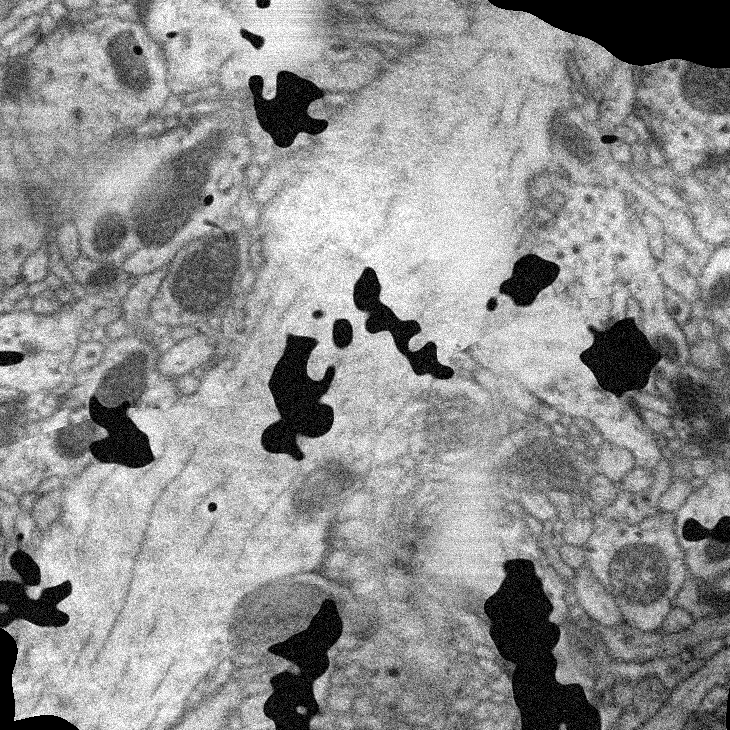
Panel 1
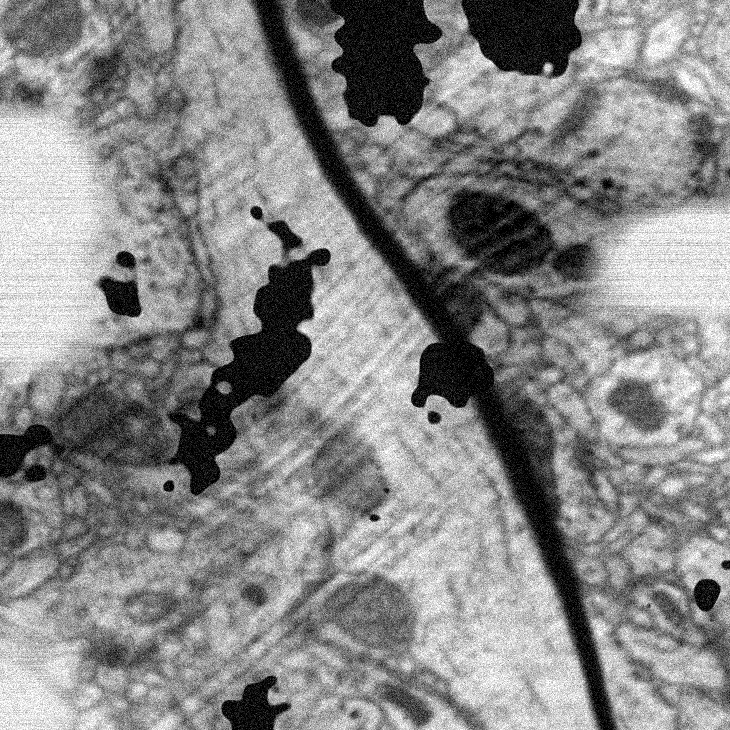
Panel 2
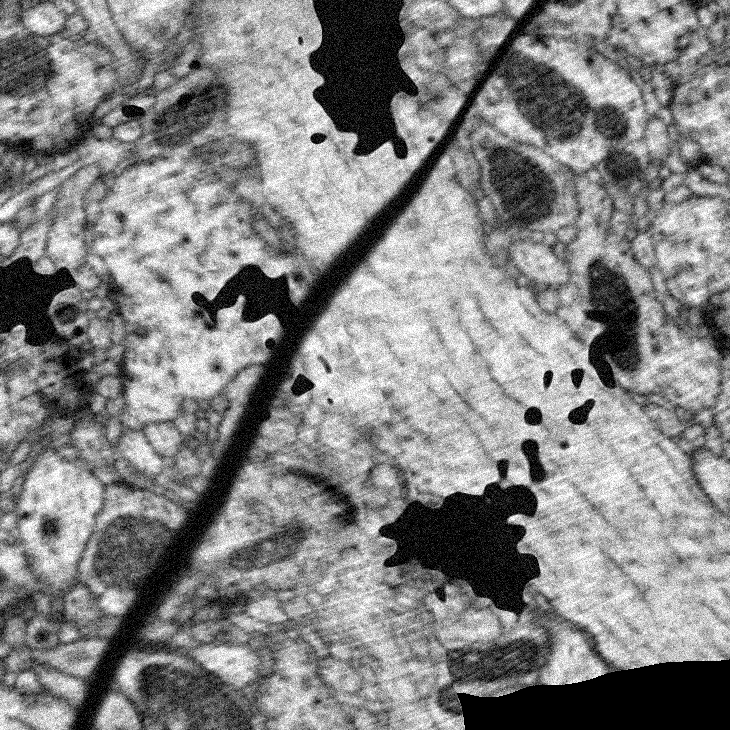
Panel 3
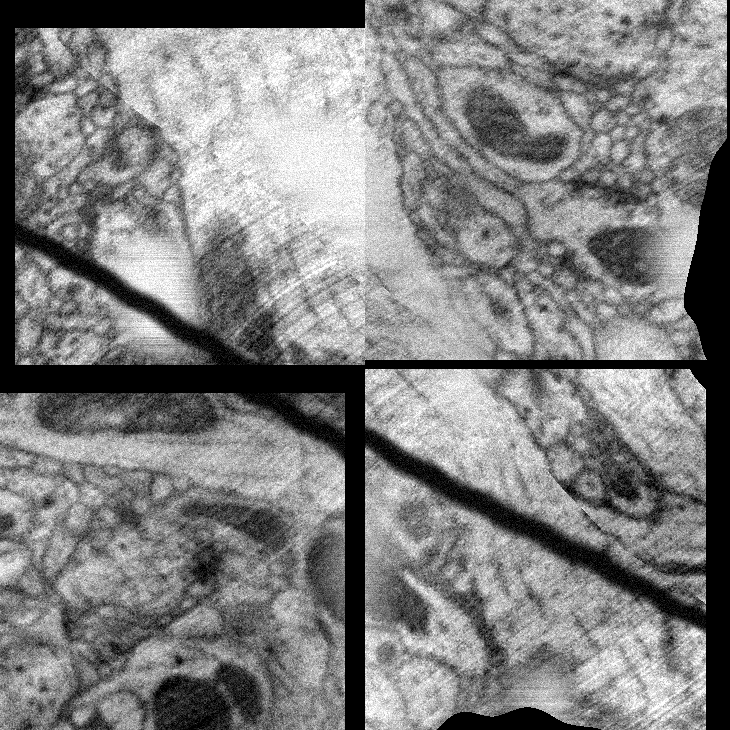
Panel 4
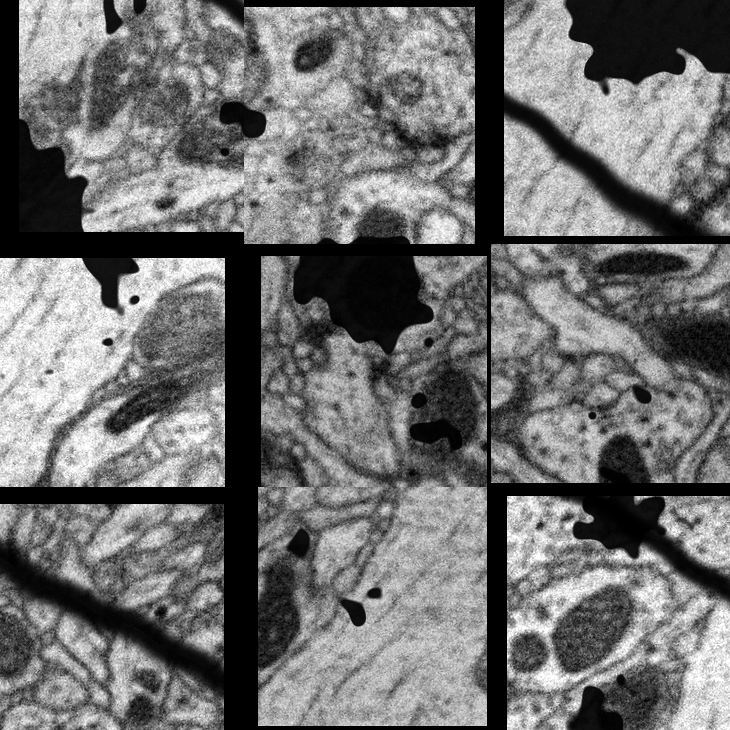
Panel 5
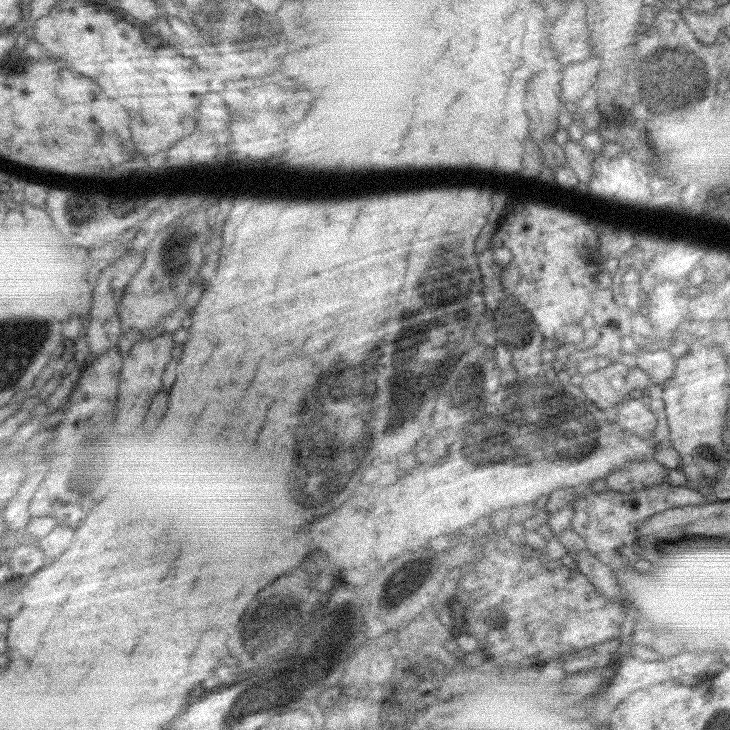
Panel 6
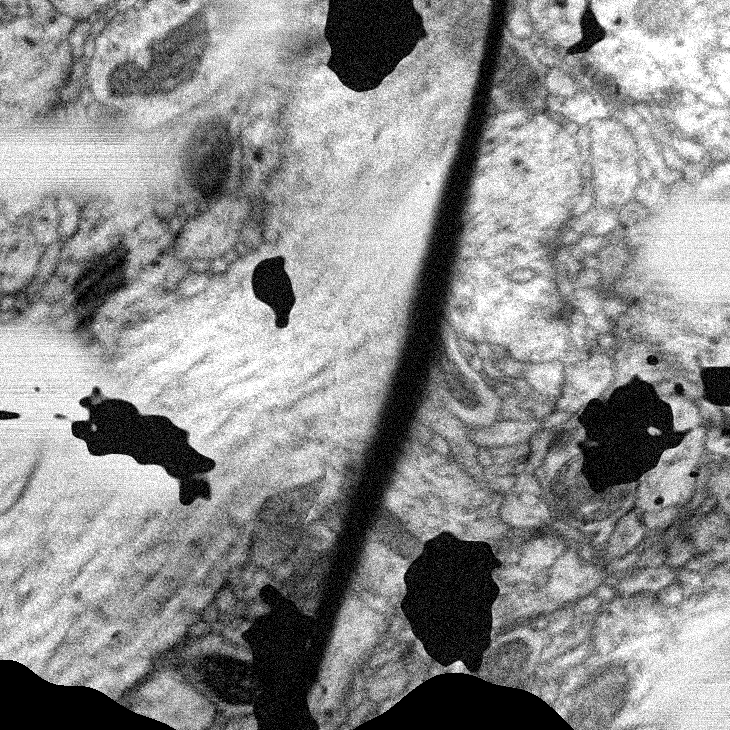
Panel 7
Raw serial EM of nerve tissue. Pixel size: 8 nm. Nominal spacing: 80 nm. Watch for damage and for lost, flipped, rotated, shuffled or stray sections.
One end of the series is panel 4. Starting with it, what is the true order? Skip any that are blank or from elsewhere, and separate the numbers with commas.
4, 6, 5, 2, 1, 3, 7

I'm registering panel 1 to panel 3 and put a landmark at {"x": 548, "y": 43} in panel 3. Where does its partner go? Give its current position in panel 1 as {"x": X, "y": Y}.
{"x": 163, "y": 135}

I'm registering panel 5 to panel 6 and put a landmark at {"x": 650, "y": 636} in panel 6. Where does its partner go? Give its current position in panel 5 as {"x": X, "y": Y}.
{"x": 559, "y": 355}

